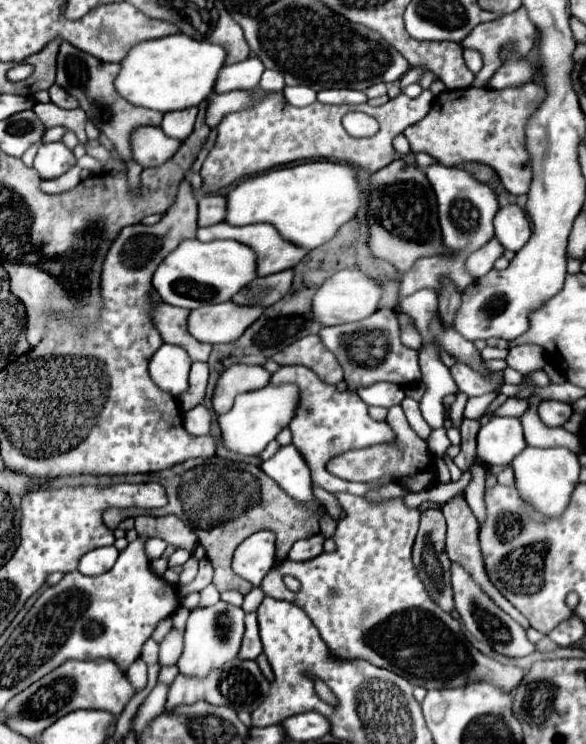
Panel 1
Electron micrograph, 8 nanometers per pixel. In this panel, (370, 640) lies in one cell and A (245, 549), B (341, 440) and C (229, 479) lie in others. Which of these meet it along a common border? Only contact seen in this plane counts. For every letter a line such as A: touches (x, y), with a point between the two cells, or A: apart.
A: touches (265, 575)
B: touches (349, 493)
C: touches (280, 562)

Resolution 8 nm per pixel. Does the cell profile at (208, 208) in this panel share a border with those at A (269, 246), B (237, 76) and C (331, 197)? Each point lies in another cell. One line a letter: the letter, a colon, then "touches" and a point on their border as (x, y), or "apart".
A: touches (212, 224)
B: apart
C: touches (227, 206)

